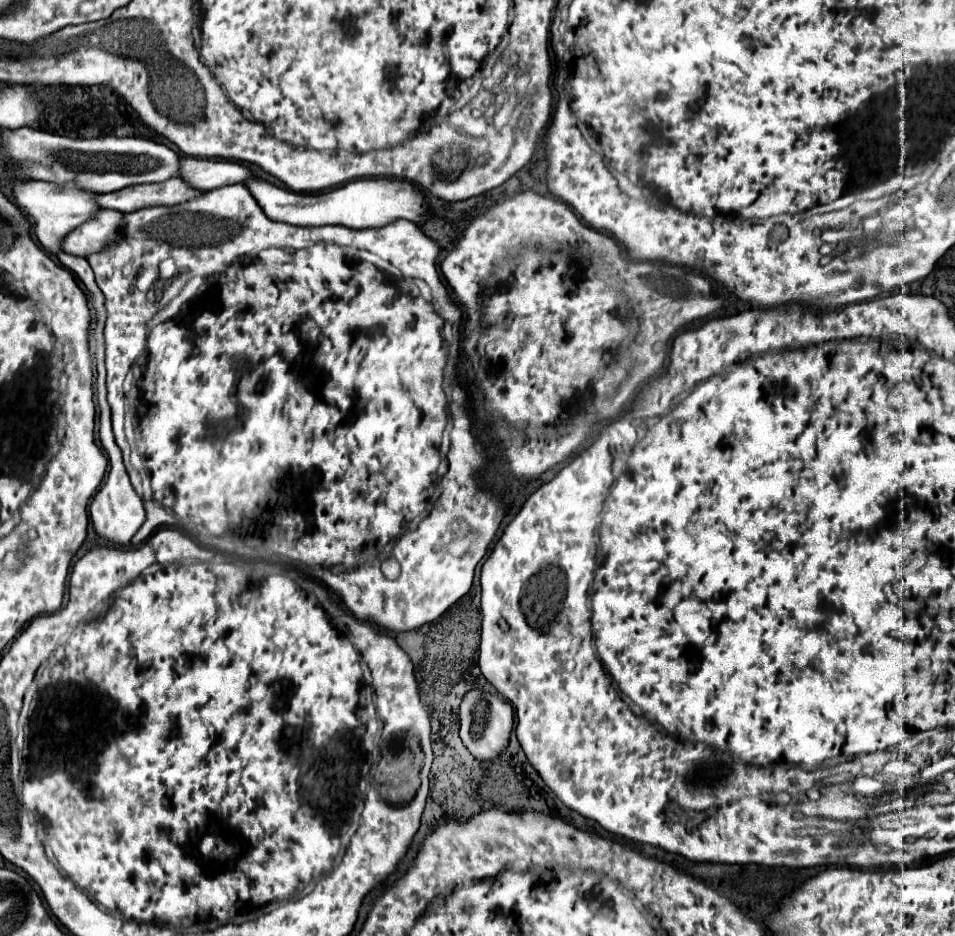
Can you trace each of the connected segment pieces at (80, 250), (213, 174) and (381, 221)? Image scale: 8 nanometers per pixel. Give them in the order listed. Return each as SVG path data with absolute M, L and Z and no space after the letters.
M97 210L85 224L71 230L61 248L73 256L87 256L89 252L99 252L113 236L117 236L117 224L121 224L121 212L117 210Z
M183 156L179 160L179 176L191 186L201 192L213 190L225 184L237 184L251 176L251 172L239 162L227 160L203 160L203 158L189 158Z
M249 178L243 182L251 196L259 202L263 212L275 222L287 222L293 226L347 226L347 228L379 228L393 220L405 218L421 224L427 218L427 208L423 196L411 184L401 184L401 180L353 180L339 188L325 192L293 192L287 188L277 188L271 182Z

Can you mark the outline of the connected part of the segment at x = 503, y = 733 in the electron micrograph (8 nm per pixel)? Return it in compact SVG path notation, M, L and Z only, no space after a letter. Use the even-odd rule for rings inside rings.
M481 688L469 690L461 702L459 720L461 720L461 740L477 760L489 760L501 754L501 750L509 744L509 734L513 728L513 708L501 696L495 696Z

